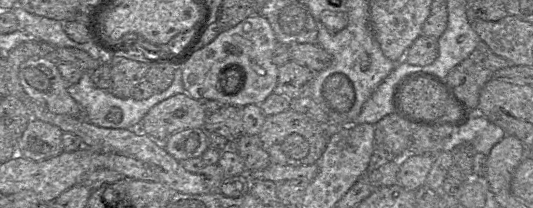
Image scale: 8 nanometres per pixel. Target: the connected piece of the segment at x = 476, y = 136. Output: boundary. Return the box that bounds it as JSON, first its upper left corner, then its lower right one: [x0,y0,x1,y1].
[455,113,505,156]

